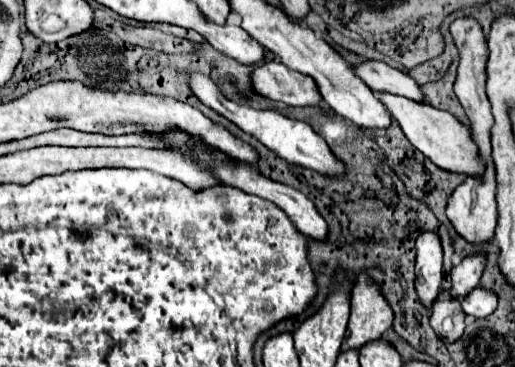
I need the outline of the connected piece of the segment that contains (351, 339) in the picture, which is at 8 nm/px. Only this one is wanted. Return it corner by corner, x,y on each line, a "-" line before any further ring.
360,281
352,293
352,315
348,321
348,335
344,337
342,351
362,349
370,341
378,341
386,329
392,327
392,309
388,309
388,301
376,293
376,285
368,285
368,281

